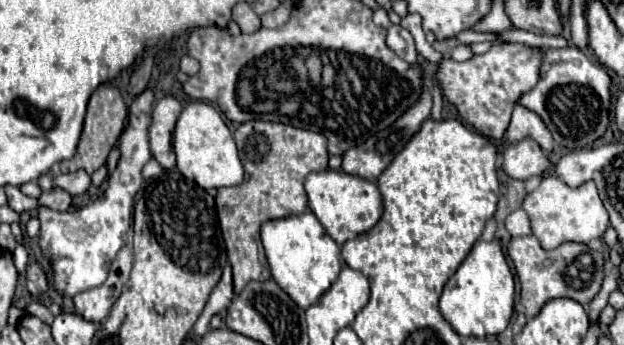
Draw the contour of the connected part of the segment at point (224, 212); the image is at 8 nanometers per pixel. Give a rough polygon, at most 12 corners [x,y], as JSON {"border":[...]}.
{"border":[[264,120],[234,140],[246,178],[216,210],[238,294],[270,278],[266,220],[308,208],[322,134]]}

